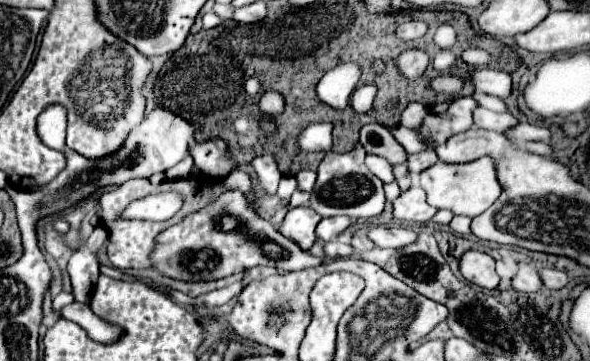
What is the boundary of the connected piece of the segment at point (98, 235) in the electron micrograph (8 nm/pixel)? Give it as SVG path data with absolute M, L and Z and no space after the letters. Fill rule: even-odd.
M103 225L97 226L85 244L73 252L67 264L67 272L69 272L71 286L73 286L71 294L75 296L77 302L83 302L83 304L89 302L93 284L97 282L100 275L97 252L107 239L108 230Z

